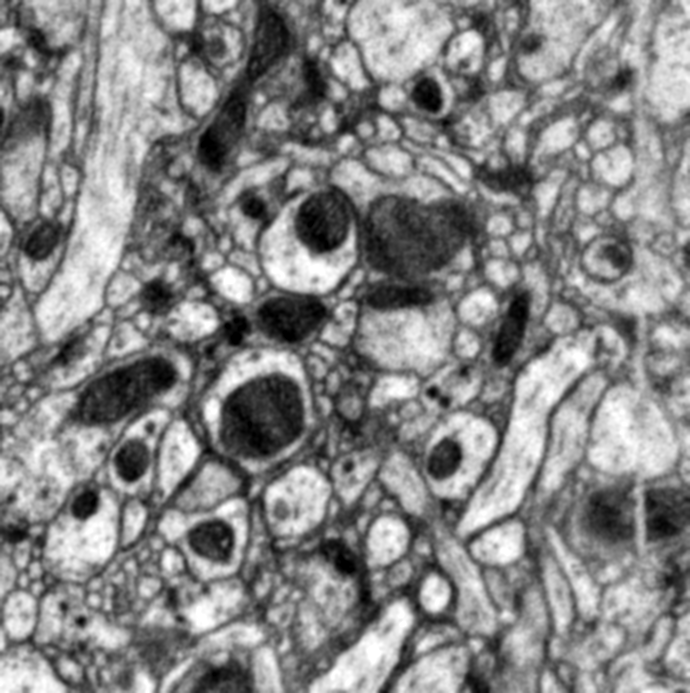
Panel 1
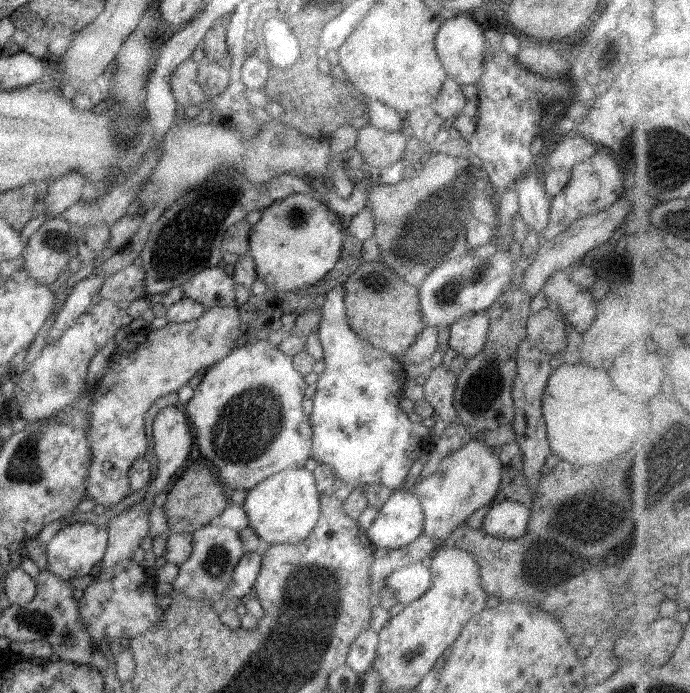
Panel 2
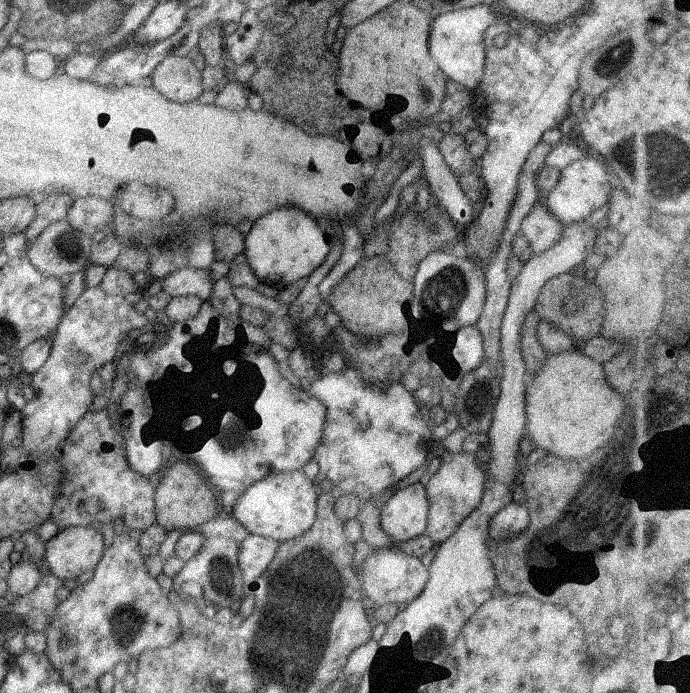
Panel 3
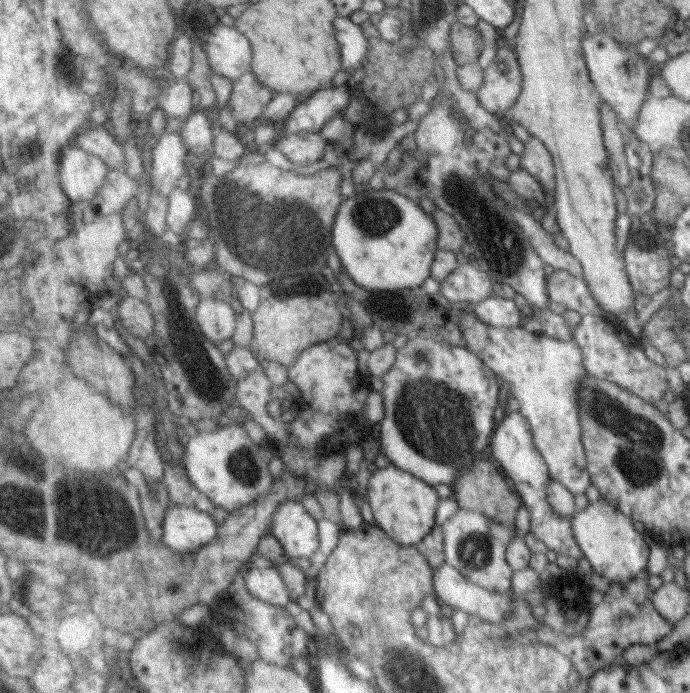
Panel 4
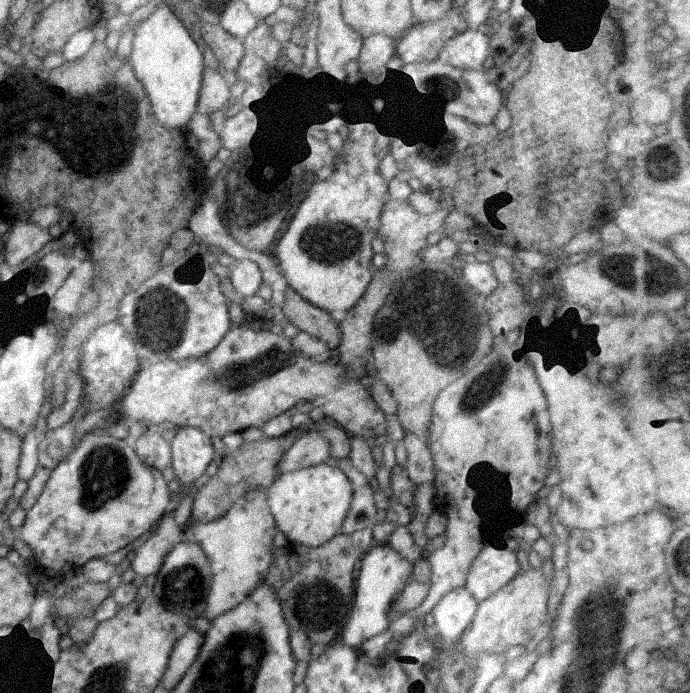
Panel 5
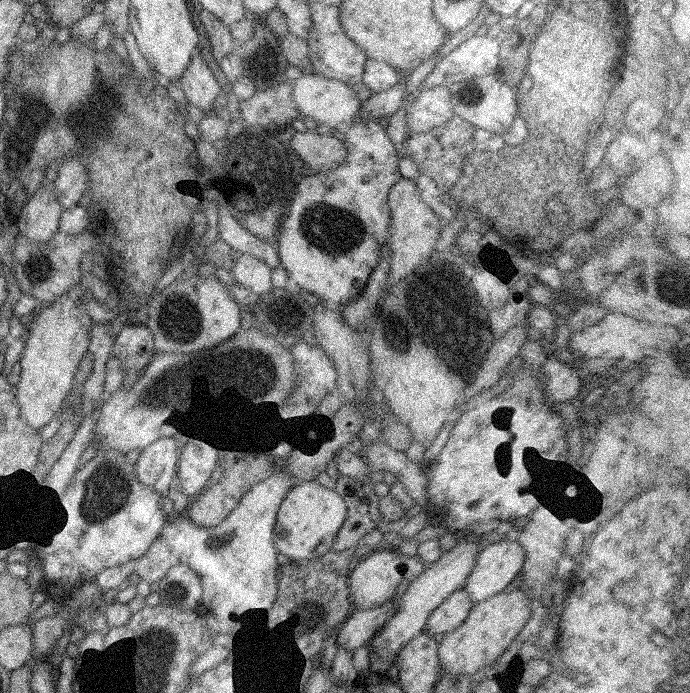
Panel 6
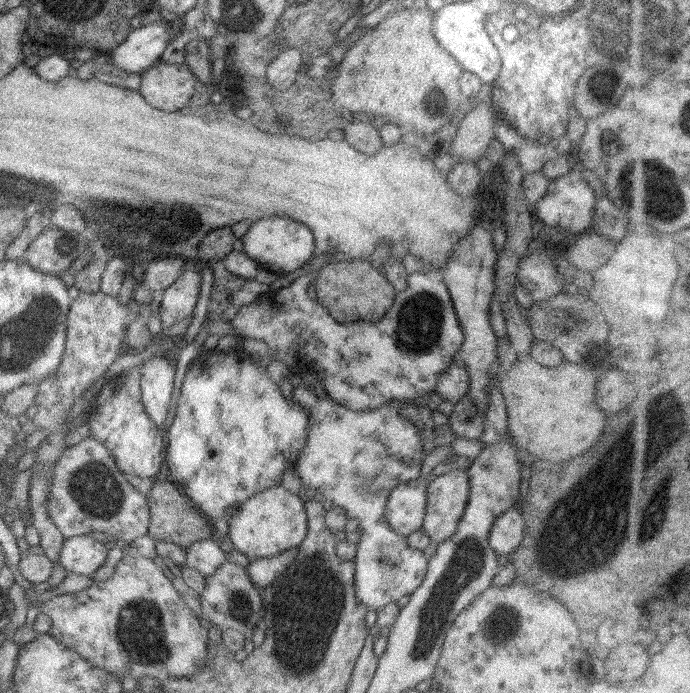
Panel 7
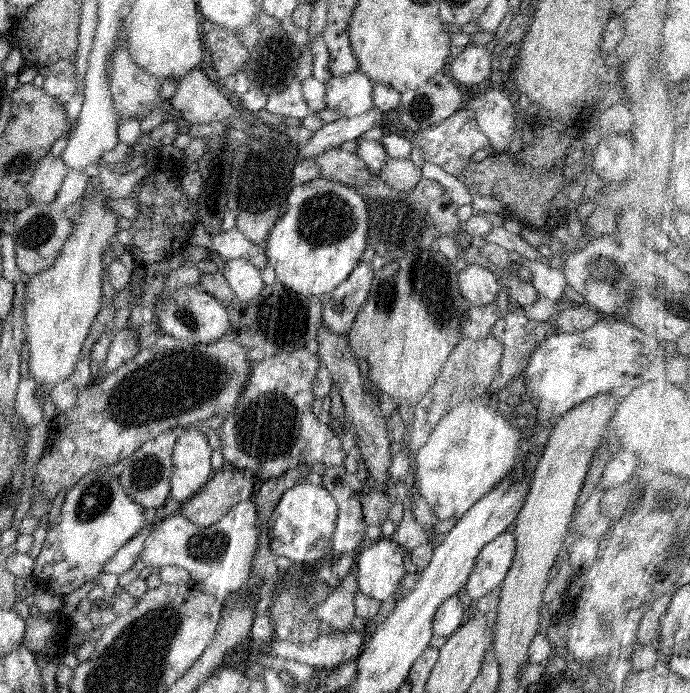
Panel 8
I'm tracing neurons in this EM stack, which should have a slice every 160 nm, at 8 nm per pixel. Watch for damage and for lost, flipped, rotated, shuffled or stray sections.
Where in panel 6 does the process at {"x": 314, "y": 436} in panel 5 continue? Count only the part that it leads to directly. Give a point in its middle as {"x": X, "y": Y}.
{"x": 237, "y": 561}

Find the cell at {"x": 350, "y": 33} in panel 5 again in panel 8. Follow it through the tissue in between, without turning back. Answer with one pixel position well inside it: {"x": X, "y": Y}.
{"x": 342, "y": 60}

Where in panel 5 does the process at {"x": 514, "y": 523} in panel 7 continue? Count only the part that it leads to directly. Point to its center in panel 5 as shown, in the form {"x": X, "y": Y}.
{"x": 494, "y": 567}

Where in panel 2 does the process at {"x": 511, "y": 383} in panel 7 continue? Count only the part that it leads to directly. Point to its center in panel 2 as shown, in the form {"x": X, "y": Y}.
{"x": 588, "y": 422}

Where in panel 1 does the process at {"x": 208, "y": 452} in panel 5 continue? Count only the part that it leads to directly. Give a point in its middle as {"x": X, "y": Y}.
{"x": 180, "y": 450}

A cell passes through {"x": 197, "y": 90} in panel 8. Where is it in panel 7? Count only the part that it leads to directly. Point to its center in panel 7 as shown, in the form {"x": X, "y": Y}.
{"x": 166, "y": 88}

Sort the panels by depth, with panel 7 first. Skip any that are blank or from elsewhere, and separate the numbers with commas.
7, 3, 2, 4, 1, 8, 6, 5

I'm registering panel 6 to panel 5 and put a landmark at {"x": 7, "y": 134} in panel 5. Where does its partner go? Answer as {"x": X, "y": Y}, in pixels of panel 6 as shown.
{"x": 16, "y": 110}

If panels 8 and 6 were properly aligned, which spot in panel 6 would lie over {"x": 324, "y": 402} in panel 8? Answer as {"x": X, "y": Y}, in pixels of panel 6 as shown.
{"x": 333, "y": 409}

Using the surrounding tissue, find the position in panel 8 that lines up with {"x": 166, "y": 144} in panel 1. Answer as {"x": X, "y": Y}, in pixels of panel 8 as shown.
{"x": 164, "y": 144}

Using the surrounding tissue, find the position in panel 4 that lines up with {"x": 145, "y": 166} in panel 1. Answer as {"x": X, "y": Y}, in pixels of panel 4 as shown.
{"x": 544, "y": 166}

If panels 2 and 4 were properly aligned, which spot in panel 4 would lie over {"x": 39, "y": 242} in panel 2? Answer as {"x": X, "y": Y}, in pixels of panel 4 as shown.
{"x": 650, "y": 242}

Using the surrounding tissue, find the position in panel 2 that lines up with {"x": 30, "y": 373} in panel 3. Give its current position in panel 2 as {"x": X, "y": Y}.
{"x": 30, "y": 373}

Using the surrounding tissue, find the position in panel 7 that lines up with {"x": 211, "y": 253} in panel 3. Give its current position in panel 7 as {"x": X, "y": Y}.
{"x": 213, "y": 242}

